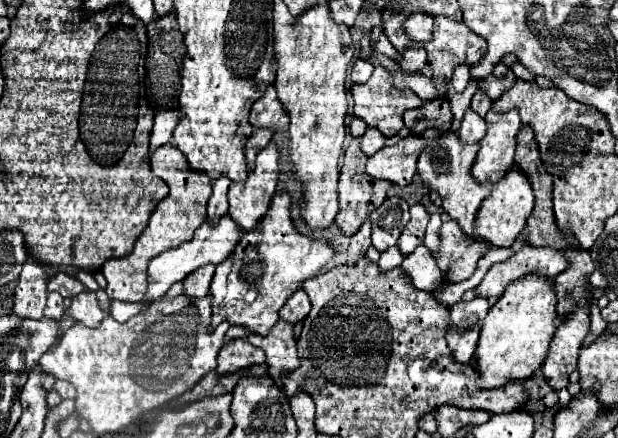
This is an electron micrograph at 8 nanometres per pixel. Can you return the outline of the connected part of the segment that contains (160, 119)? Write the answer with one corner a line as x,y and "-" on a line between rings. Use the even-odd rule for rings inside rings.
158,110
154,116
154,128
150,132
150,152
158,150
160,146
166,146
172,138
172,132
178,122
178,110

